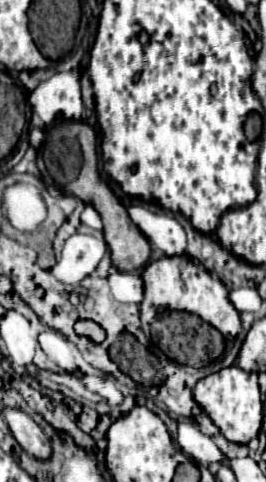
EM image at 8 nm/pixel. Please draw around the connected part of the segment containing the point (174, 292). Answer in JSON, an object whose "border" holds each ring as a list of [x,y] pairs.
{"border":[[[175,256],[175,258],[159,258],[153,260],[149,266],[143,270],[143,302],[141,302],[141,318],[147,320],[149,308],[171,308],[171,310],[183,310],[199,316],[213,328],[217,328],[227,340],[233,340],[241,332],[241,318],[235,306],[227,298],[227,288],[219,282],[213,280],[207,270],[199,264],[193,264],[189,256]]]}

